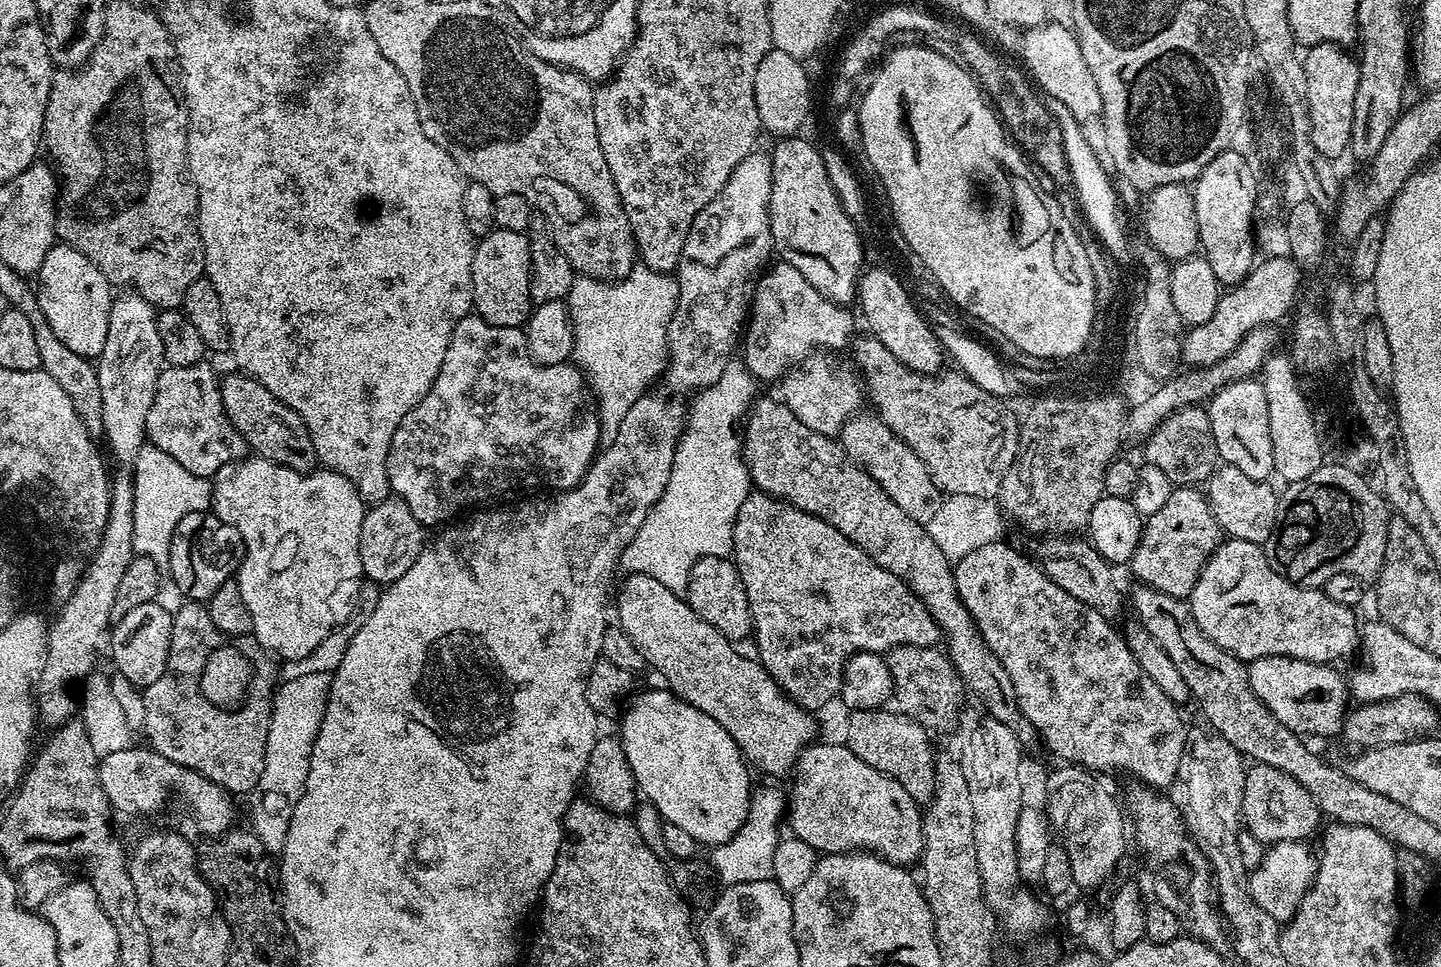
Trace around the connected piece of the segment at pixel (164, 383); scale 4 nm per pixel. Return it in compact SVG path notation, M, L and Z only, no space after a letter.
M208 362L165 367L160 374L150 414L146 414L147 443L170 454L174 462L186 466L186 470L195 476L211 478L219 468L233 463L241 455L242 439L223 409L220 382L221 377Z

